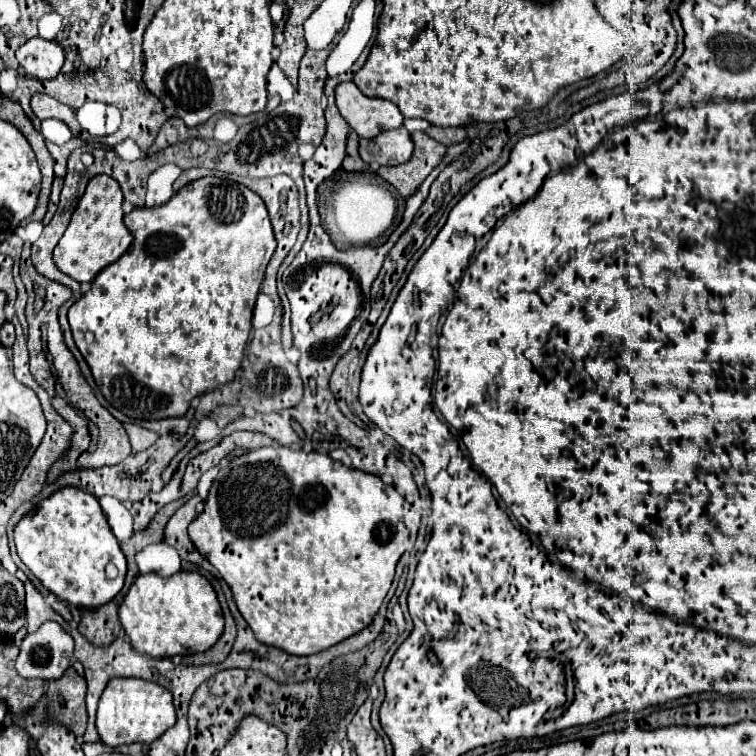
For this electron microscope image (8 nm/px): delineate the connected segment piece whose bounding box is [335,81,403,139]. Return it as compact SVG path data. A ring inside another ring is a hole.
M353 81L337 85L335 99L341 115L361 139L373 139L383 131L401 127L403 123L403 115L395 103L363 95Z

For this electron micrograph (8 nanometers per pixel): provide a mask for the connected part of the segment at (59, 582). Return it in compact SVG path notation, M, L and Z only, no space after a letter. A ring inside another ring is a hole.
M65 487L27 513L15 527L15 547L19 559L29 571L59 599L77 607L101 607L109 603L123 587L127 561L113 535L99 501L77 487ZM113 563L119 573L115 579L105 575L105 567Z

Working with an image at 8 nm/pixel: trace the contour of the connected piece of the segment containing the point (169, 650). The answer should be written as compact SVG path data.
M179 571L171 577L145 573L135 579L119 607L119 619L135 651L151 657L201 653L213 647L225 629L223 611L211 583L195 571Z

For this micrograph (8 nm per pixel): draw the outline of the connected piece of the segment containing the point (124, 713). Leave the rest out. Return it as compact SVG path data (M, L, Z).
M111 679L99 699L97 731L105 745L119 747L125 743L151 743L175 723L175 707L171 691L145 679Z

